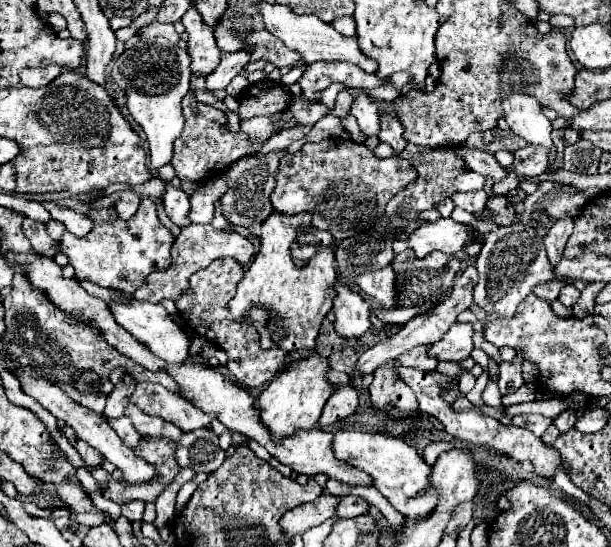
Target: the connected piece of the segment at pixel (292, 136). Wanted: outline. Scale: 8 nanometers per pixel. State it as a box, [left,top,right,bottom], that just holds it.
[256,125,312,156]

